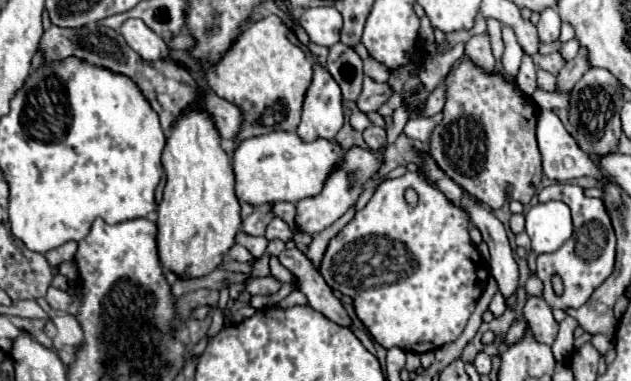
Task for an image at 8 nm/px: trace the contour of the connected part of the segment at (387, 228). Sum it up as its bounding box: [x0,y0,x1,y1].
[319,172,489,354]

